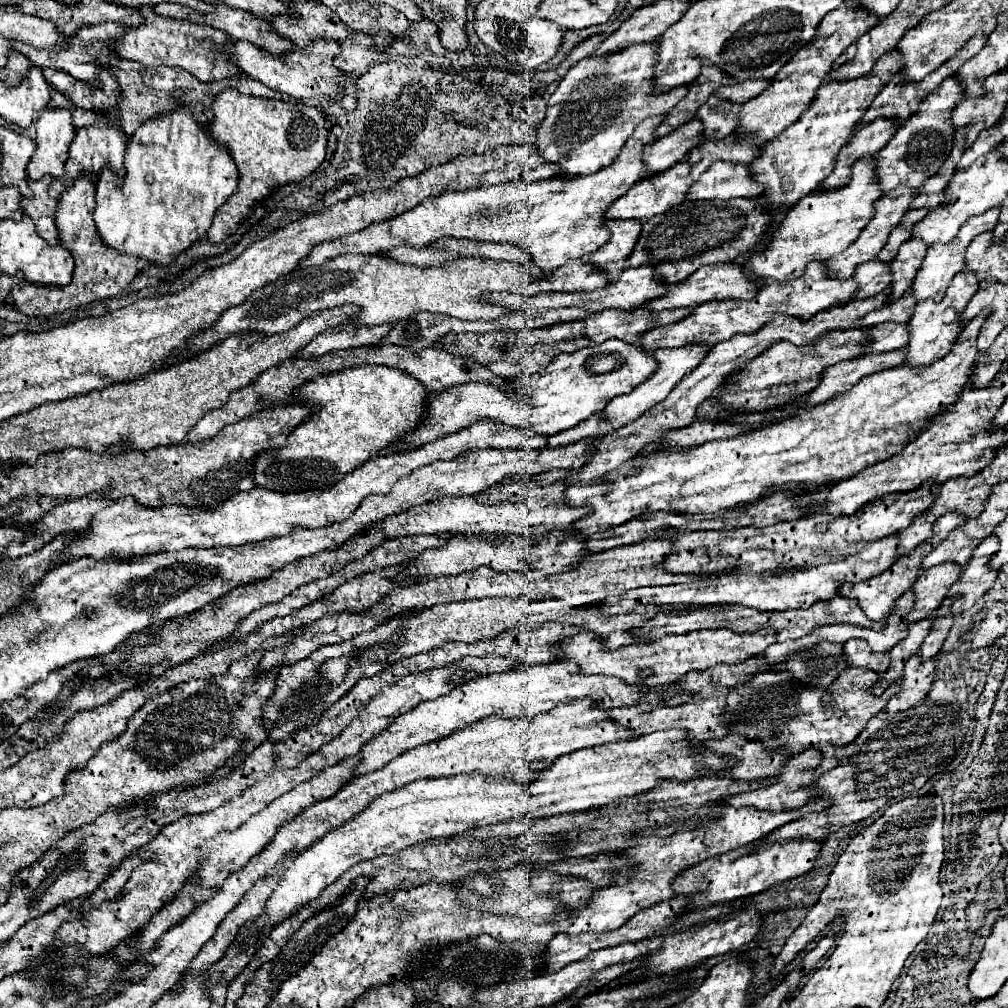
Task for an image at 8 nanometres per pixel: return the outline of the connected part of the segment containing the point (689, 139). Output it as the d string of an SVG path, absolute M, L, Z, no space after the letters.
M693 119L687 125L681 125L675 133L657 139L653 145L647 145L643 161L653 173L667 171L675 163L683 161L687 153L695 149L697 143L701 143L701 139L703 139L703 123L699 119Z

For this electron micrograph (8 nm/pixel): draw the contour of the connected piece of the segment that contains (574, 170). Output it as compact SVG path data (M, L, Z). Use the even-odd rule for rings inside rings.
M635 43L615 55L609 57L609 61L601 67L597 67L595 73L583 77L571 77L571 73L561 81L557 91L549 99L547 107L547 117L543 119L539 133L537 133L537 149L541 157L547 161L559 165L561 177L585 177L591 173L597 173L599 169L607 167L615 157L621 153L623 145L635 131L635 127L645 121L647 117L653 115L667 115L685 95L687 95L687 85L679 85L677 89L663 91L655 95L655 85L653 85L653 67L657 63L657 44L653 43Z

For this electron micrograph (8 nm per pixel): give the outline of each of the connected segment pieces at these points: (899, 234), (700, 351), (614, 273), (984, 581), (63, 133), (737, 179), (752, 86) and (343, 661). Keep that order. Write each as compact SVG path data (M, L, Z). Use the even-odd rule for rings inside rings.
M915 211L915 217L905 217L901 225L897 225L891 235L889 235L889 259L893 259L901 247L901 243L909 241L911 239L911 233L913 233L913 227L917 221L923 221L923 217L927 215L927 211Z
M691 343L691 345L685 345L685 347L679 347L679 349L657 349L653 351L655 359L659 361L659 369L655 371L655 377L651 377L651 381L645 381L643 385L637 385L629 395L623 395L623 397L615 397L613 401L607 403L607 409L605 409L605 419L599 423L599 437L603 435L609 435L613 433L615 429L621 429L623 425L635 421L637 417L641 417L647 409L651 409L651 405L663 401L671 389L683 379L687 377L691 371L695 371L695 367L701 363L701 359L711 351L711 345L705 345L705 343Z
M609 221L611 239L597 251L588 255L594 264L605 273L609 279L619 279L619 275L627 269L627 259L633 253L633 247L641 235L641 223L631 221Z
M995 535L983 539L983 543L975 549L971 561L961 573L961 579L949 589L949 597L955 599L955 615L973 607L995 583L999 569L989 565L991 555L999 551L999 539Z
M45 109L37 121L37 149L27 165L27 177L35 181L49 173L53 179L63 179L73 139L75 129L71 123L71 111Z
M717 161L703 173L703 177L691 187L689 199L733 199L733 197L759 197L763 185L751 175L745 163Z
M749 79L749 81L735 83L735 85L725 85L723 89L717 91L717 95L733 103L745 103L751 97L757 97L759 93L763 93L769 87L769 83L771 79Z
M339 657L339 659L327 659L319 671L327 683L339 685L347 677L347 669L349 669L349 657Z

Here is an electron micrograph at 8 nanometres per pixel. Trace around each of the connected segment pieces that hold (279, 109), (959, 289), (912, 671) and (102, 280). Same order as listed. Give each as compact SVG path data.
M225 89L215 97L211 137L231 153L239 171L239 185L219 209L211 229L207 231L211 245L219 245L225 237L235 233L241 221L253 213L253 207L273 189L305 179L323 163L327 151L325 115L315 107L305 107L305 111L295 109L297 107L293 103L255 99L239 95L235 89Z
M971 269L961 271L959 275L953 277L947 295L943 297L943 301L935 303L931 299L919 301L913 313L913 319L909 321L909 347L907 347L907 361L905 365L911 367L923 367L923 365L931 365L937 359L941 359L943 355L947 355L951 351L951 347L957 343L959 333L965 325L965 317L963 311L967 307L967 303L971 301L971 297L977 293L979 289L979 279Z
M919 655L911 657L905 665L905 675L901 679L903 689L887 703L887 715L891 717L897 711L915 707L921 699L925 699L935 681L935 671L937 671L937 663L933 659L921 661Z
M77 181L61 195L57 201L55 225L61 245L69 249L75 259L73 281L67 287L39 287L23 281L23 285L17 285L11 291L17 311L31 317L50 317L97 299L119 295L133 281L137 275L137 259L127 257L125 253L115 253L113 249L107 249L107 245L99 243L99 237L95 237L95 225L91 225L91 209L95 209L95 185L91 185L91 181Z

